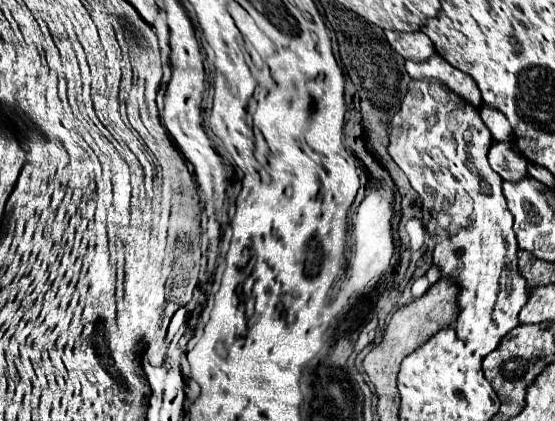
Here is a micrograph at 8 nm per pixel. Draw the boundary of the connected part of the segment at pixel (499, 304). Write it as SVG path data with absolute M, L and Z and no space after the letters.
M417 79L417 81L411 81L409 83L409 91L405 95L405 101L401 105L401 111L391 119L389 123L389 155L393 157L393 161L401 167L401 171L407 175L407 179L411 181L411 187L419 193L419 197L423 199L423 225L427 229L427 233L431 233L437 241L435 245L435 251L433 251L433 263L437 267L441 267L441 273L443 275L449 275L453 277L461 291L459 291L459 317L457 317L457 323L455 323L455 333L457 337L465 343L465 347L471 349L471 353L479 359L483 359L485 355L489 355L491 351L497 349L497 345L501 343L501 339L519 325L519 311L521 307L527 303L527 289L525 289L525 279L519 275L517 271L517 241L515 241L515 231L513 231L513 215L509 213L507 209L507 203L505 203L505 197L503 197L503 189L501 189L501 183L503 179L489 167L487 163L487 151L493 143L493 137L489 137L489 129L485 129L485 123L481 121L479 117L479 109L475 105L469 105L469 101L465 101L463 97L455 95L447 85L443 85L441 81L437 79Z

